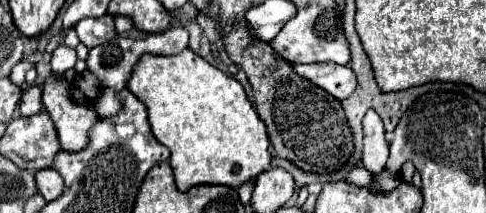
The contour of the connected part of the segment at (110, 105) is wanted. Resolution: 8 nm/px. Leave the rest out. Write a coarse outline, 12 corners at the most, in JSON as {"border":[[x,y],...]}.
{"border":[[100,92],[94,108],[98,116],[120,110],[116,92]]}

